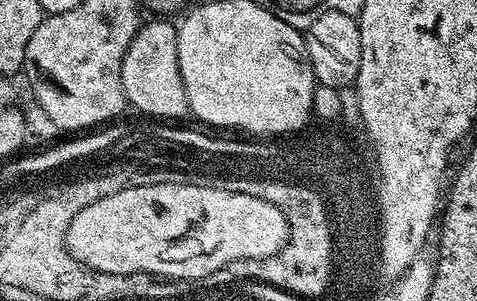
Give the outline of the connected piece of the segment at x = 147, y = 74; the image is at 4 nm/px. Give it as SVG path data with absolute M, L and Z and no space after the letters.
M154 17L139 27L128 53L122 62L122 84L126 102L142 117L155 120L181 120L190 110L188 93L184 89L184 77L180 75L180 53L178 52L178 27L170 24L166 17Z

